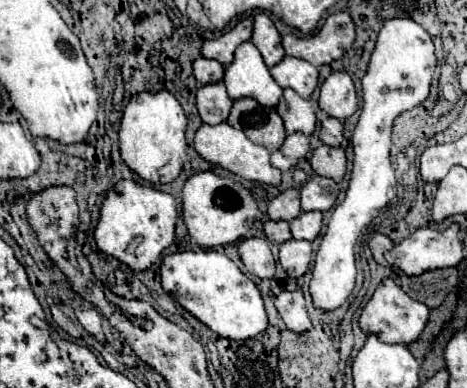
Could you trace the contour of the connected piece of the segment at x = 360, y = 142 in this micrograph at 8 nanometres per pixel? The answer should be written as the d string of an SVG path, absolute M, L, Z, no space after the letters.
M391 18L383 24L369 60L369 68L361 80L363 108L351 138L355 156L349 188L345 200L335 206L315 256L309 292L313 296L313 304L321 310L335 310L349 298L357 274L353 252L357 236L383 208L393 204L397 198L397 178L389 160L393 120L405 110L419 106L429 96L435 64L435 46L423 26L411 18Z

